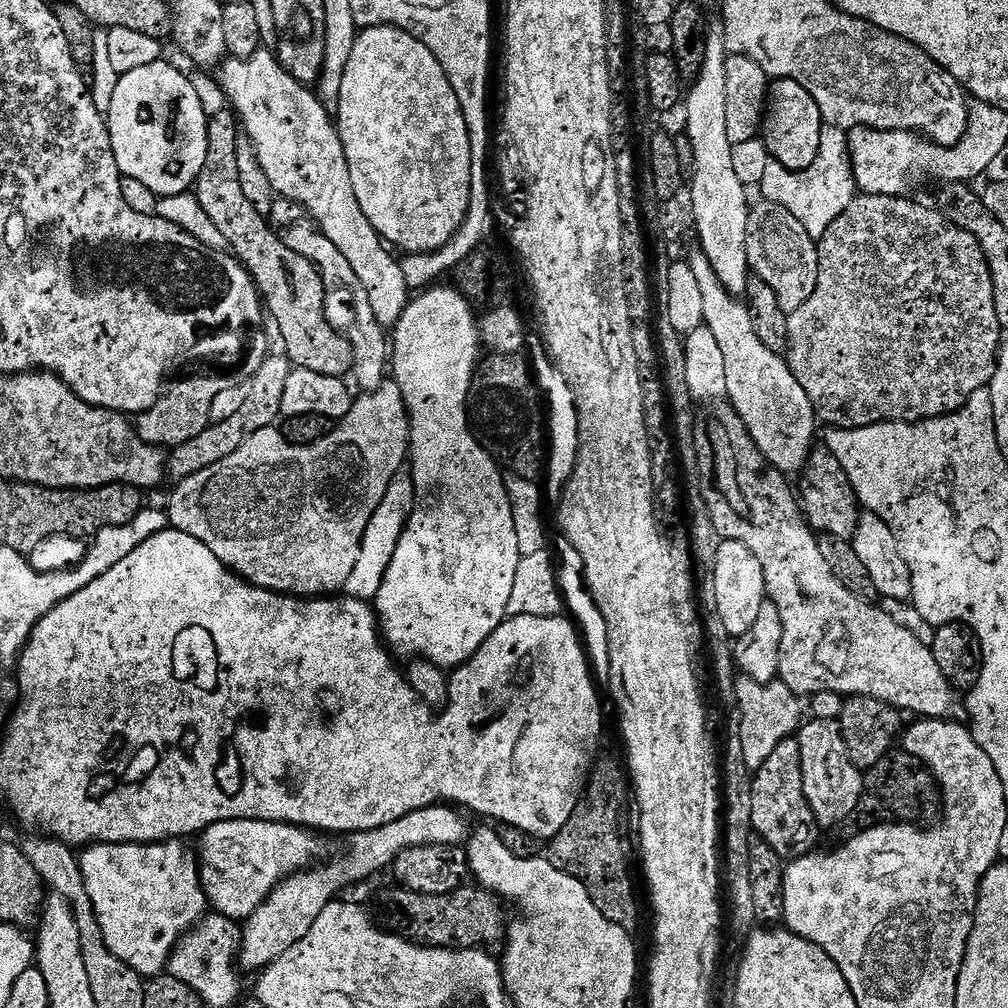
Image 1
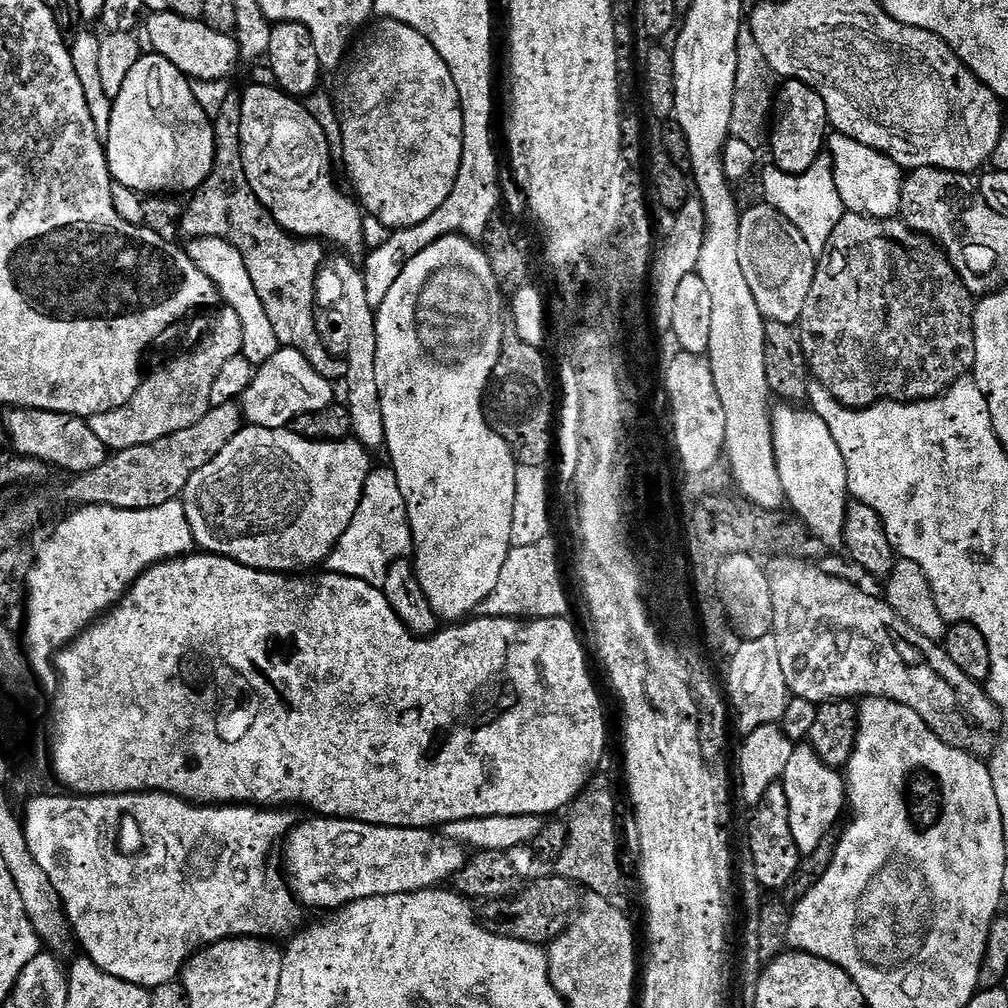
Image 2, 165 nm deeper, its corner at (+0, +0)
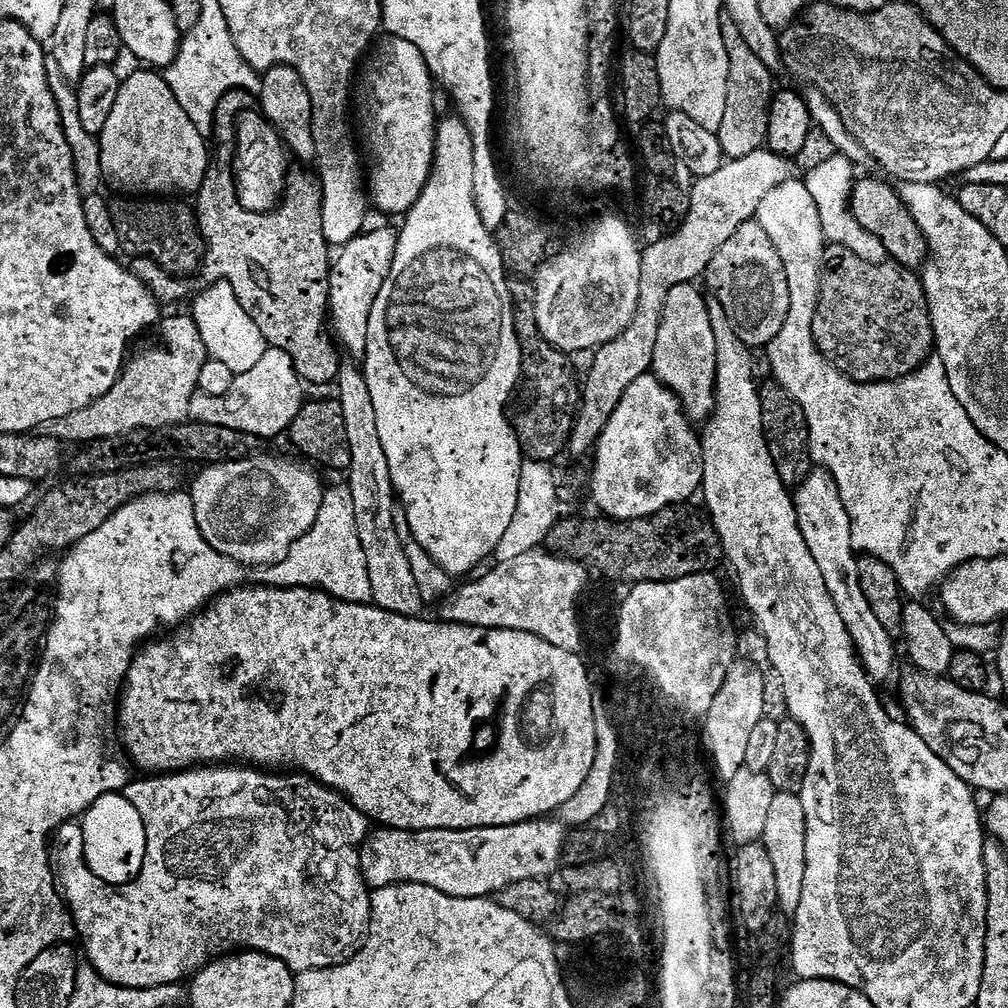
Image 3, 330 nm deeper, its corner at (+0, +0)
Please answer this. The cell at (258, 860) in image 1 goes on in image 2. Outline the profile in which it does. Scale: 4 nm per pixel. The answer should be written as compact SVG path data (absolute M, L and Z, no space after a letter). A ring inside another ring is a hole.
M316 818L313 821L313 824L299 823L293 827L282 844L284 872L288 875L287 887L305 909L343 910L350 904L370 898L421 892L443 885L443 880L451 881L466 863L465 849L423 828L377 828L362 824L359 820L335 818Z

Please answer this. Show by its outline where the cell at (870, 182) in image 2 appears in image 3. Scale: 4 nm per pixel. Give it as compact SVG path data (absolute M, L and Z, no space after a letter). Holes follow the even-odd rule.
M846 154L832 156L812 169L809 176L806 176L806 183L818 206L821 221L824 227L825 239L834 242L848 251L851 255L859 257L860 260L868 261L871 264L884 264L889 259L885 244L878 237L872 235L861 226L861 222L853 215L849 202L853 193L858 175L854 170L852 158Z

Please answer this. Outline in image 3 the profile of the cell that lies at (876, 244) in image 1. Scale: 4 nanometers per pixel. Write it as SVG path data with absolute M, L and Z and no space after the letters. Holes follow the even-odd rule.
M851 254L842 256L832 269L829 267L823 273L820 282L815 323L817 346L823 346L848 372L864 380L898 376L908 369L915 370L929 346L928 312L925 311L928 296L924 292L923 279L903 264L871 264Z

